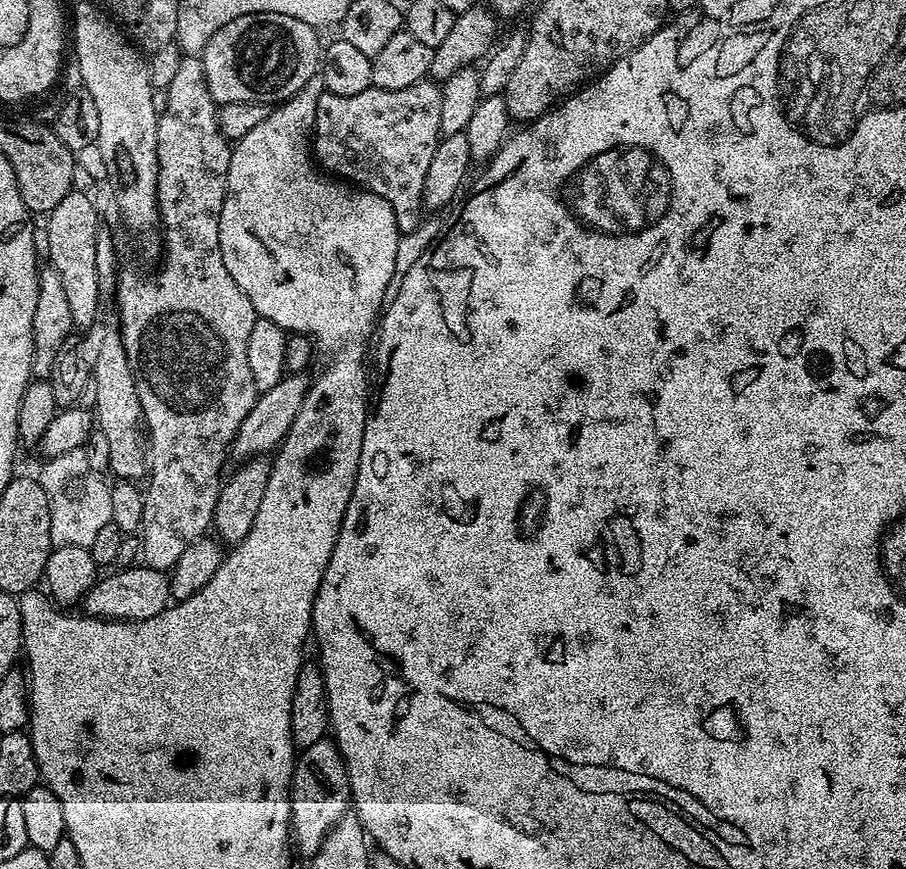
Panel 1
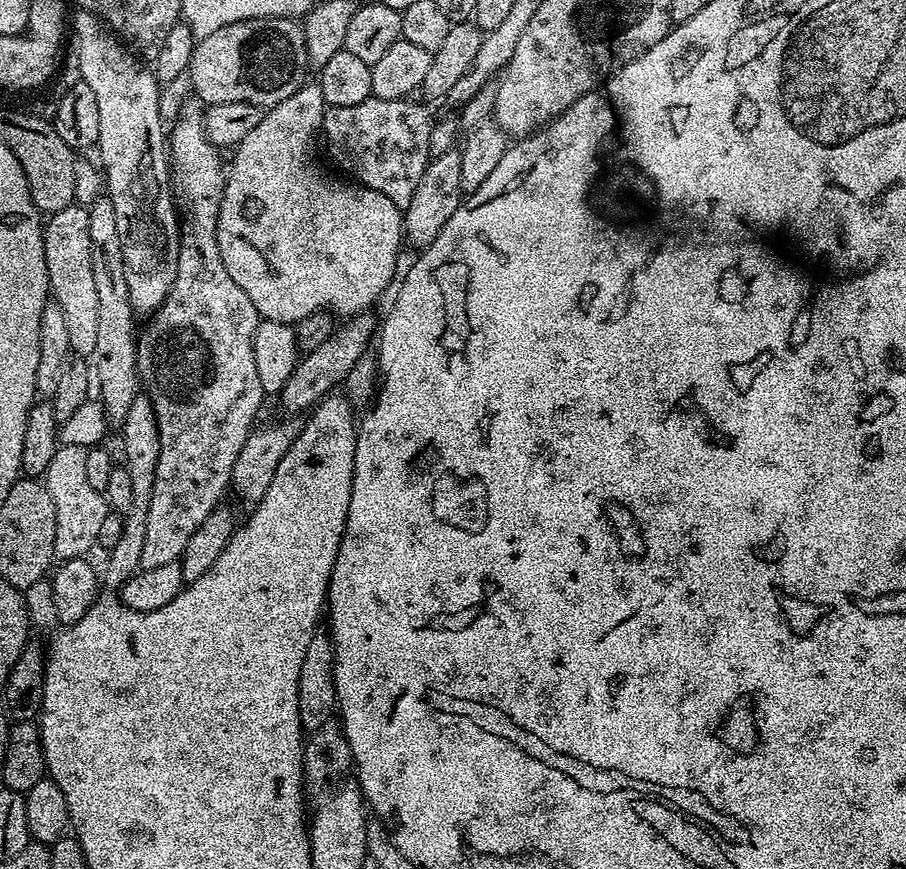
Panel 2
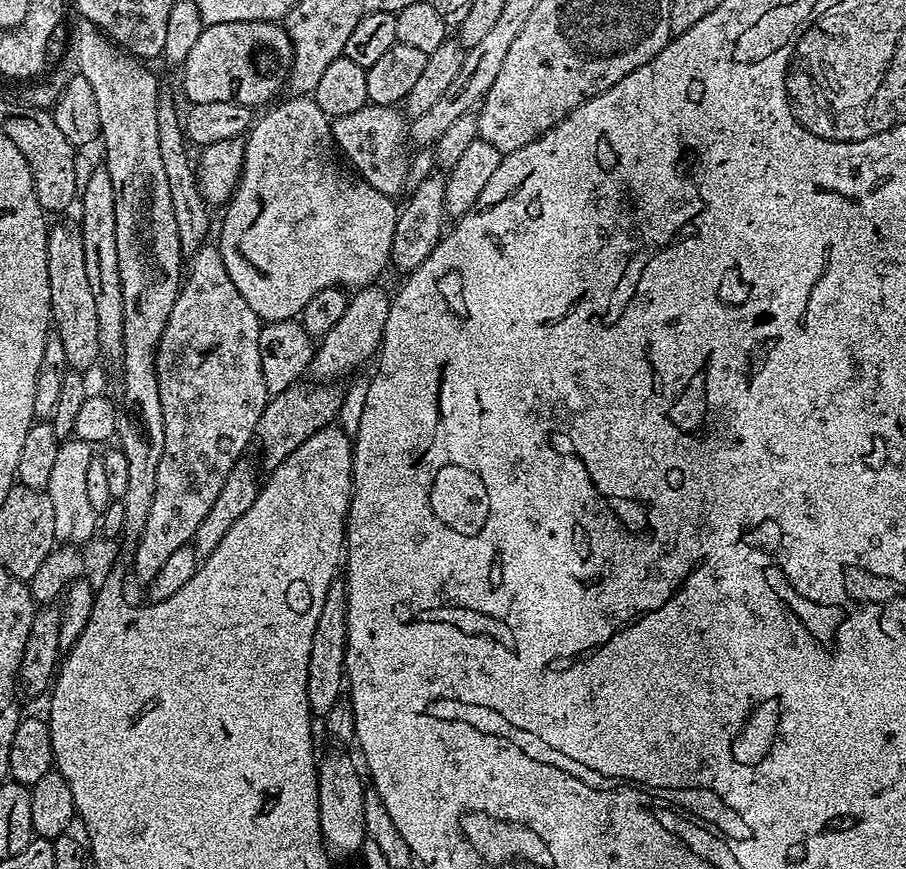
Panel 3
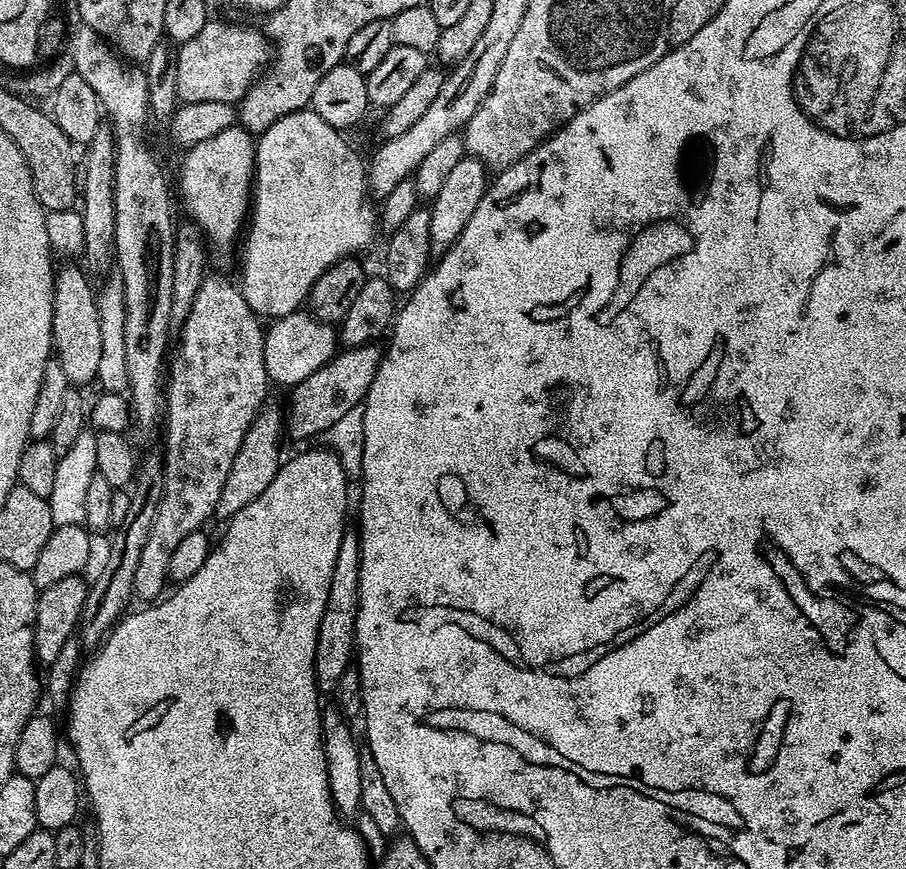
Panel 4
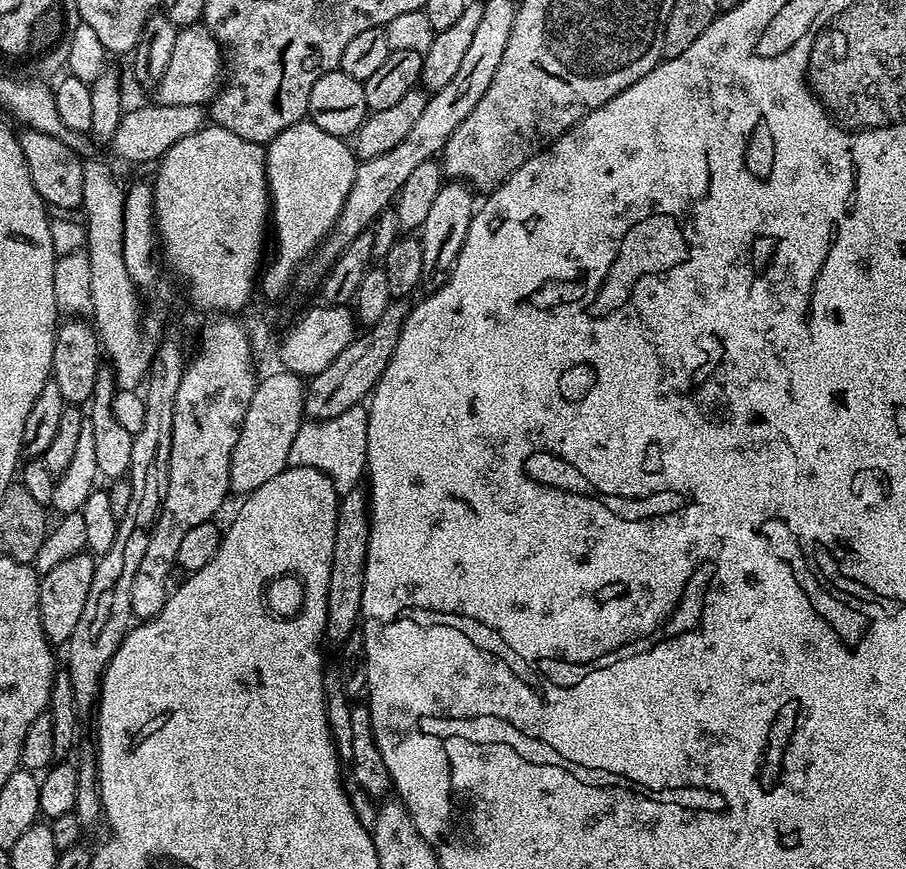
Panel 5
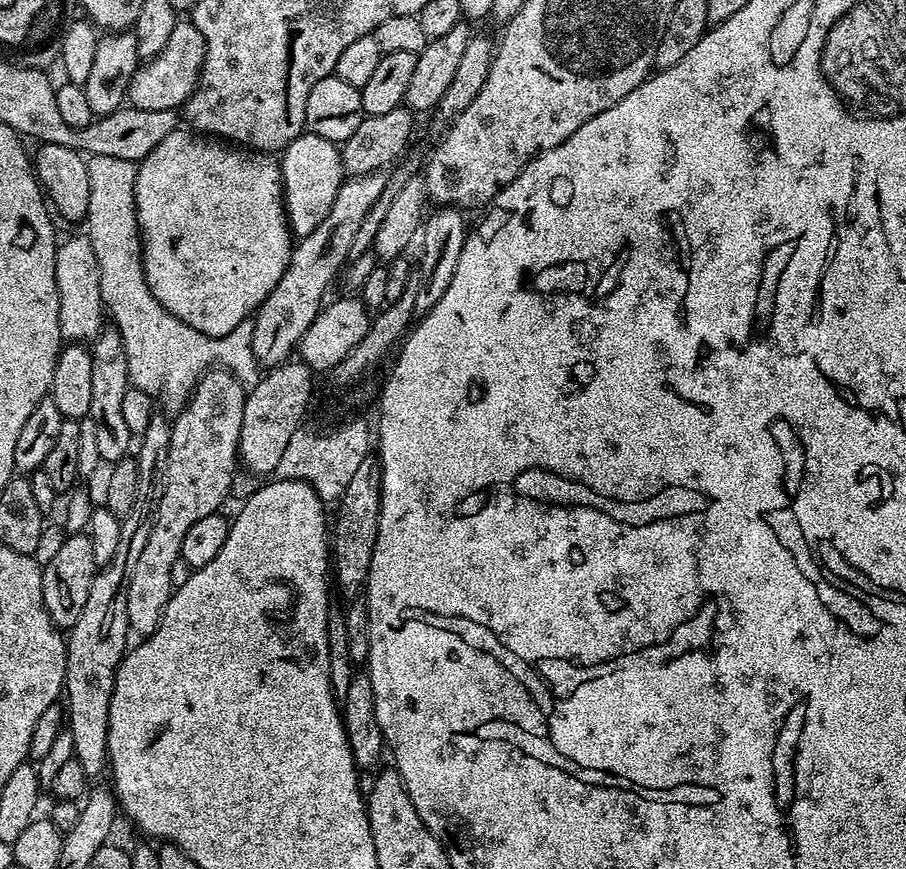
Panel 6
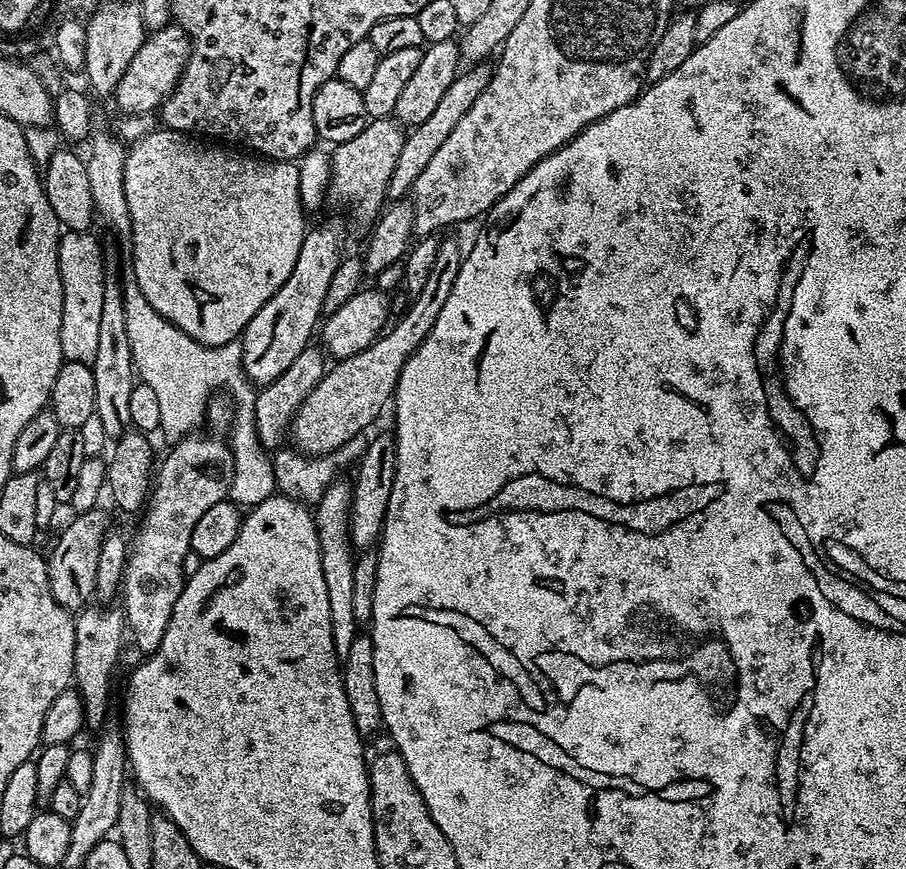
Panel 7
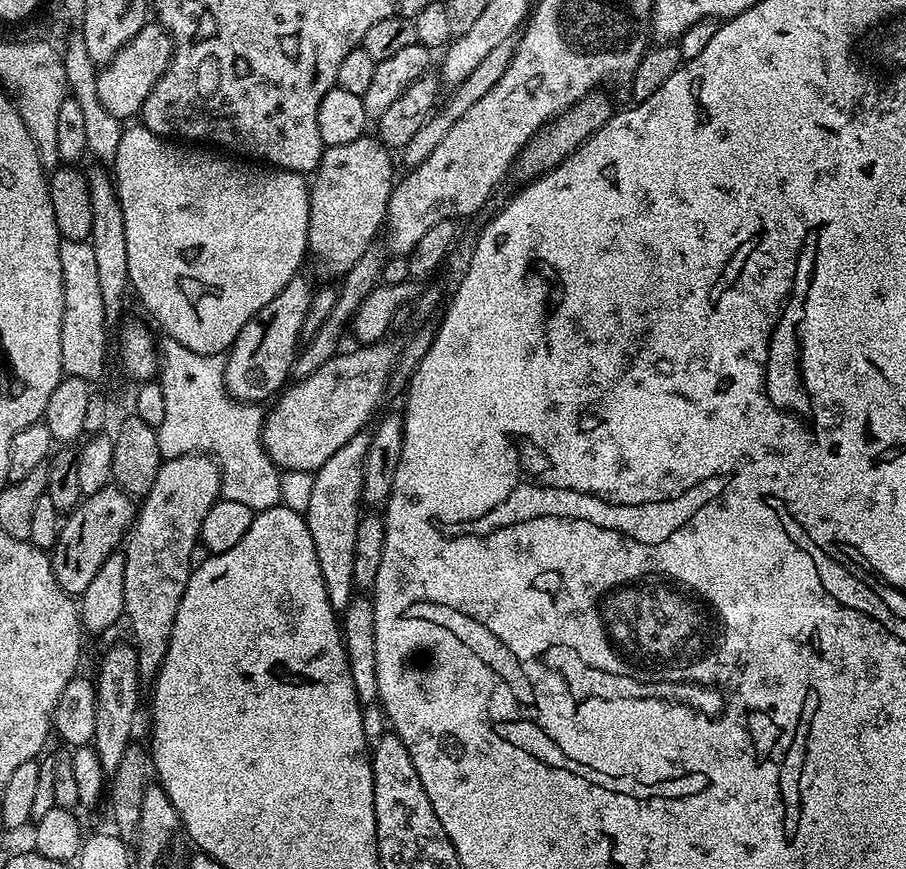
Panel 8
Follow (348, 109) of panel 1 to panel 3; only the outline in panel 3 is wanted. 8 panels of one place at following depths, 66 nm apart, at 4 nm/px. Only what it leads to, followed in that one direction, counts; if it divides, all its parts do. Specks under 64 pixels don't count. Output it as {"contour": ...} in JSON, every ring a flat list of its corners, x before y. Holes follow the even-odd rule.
{"contour":[[369,102,354,110,354,114,335,117,331,125,333,145,354,169,355,175,374,186,374,190,382,190,382,194,393,198,399,197,399,192,404,188,404,179,408,176,408,154,404,150,404,143,407,145,410,140,410,124,405,113,396,106]]}

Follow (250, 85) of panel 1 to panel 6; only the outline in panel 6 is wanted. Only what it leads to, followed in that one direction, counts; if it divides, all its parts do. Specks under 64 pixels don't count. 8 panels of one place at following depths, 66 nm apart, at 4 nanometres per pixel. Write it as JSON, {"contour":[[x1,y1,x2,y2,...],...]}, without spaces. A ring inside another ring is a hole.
{"contour":[[177,19,174,34,170,34,170,42,162,50,162,54,153,60,141,63,136,69,134,78,128,87,127,103,142,110,176,110,179,109,196,88,200,80,200,71,204,65,206,46,202,38,202,30,192,24,191,19]]}

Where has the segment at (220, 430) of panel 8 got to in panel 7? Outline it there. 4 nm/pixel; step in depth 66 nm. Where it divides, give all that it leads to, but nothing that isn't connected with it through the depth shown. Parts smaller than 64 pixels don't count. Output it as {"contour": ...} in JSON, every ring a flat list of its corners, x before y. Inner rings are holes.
{"contour":[[134,282,125,283,124,286,124,310,126,312,126,334,130,334,130,346,132,347,132,364,136,368,137,377,146,386,152,387,154,394,158,397,158,403,160,407,160,413,162,413,162,422,160,423,160,432,163,435,169,436,169,441,175,442,177,440,183,440,185,436,195,433,197,431,196,424,204,424,206,420,206,413,208,411,208,405,213,399,212,396,219,388,228,388,230,395,236,399,236,408,234,404,234,415,230,420,230,447,232,449,232,457,234,458,234,474,232,475,232,487,230,489,230,499,233,504,237,506,259,506,260,503,266,499,266,497,273,495,277,491,276,482,274,476,274,470,272,469,273,457,269,455,267,451,262,447,258,434,256,433,256,419,254,418,254,406,256,405,256,392,253,385,250,383,247,376,244,374,244,363,242,362,242,350,244,349,243,343,239,339,226,342,222,346,206,346,202,342,198,342,194,338,190,338,190,334,186,334,186,330,178,330,178,326,174,326,174,322,170,322,166,318,162,318,162,314,158,314,158,310,154,310,154,306,150,306,150,302,146,302,145,296,142,294,142,290,138,290,138,286]]}

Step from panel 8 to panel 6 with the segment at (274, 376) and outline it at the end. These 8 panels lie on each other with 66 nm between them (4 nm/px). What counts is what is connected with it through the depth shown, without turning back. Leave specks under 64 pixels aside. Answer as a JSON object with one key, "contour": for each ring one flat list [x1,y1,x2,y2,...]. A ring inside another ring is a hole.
{"contour":[[380,170,349,175,334,198,330,214,326,214,310,234,295,241,292,257,282,278,278,278,278,286,270,290,254,316,252,349,265,369,285,363,299,349,300,339,310,330,310,322,314,322,325,303,328,287,335,280,337,283,342,269,349,263,354,234,358,234,358,226,362,226,362,218,366,218,370,206,378,202,387,182,388,176]]}

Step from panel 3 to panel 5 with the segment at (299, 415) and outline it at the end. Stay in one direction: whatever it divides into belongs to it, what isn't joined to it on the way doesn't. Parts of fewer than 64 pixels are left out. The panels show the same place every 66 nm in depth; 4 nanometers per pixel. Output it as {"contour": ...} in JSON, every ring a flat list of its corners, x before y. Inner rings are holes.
{"contour":[[393,299,378,322,367,325,352,344,346,346,346,350,342,350,342,354,338,354,330,366,326,366,326,370,307,381,304,389,304,414,308,420,334,419,356,404,363,405,371,397,378,378,382,378,394,354,394,346,398,346,398,338,402,338,402,326,409,311,407,299]]}

